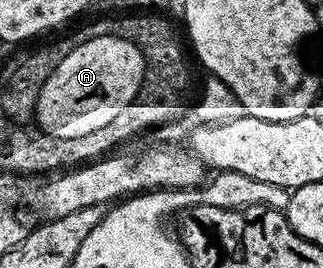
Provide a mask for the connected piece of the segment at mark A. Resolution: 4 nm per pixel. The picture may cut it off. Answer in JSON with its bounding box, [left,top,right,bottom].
[34,35,143,139]

